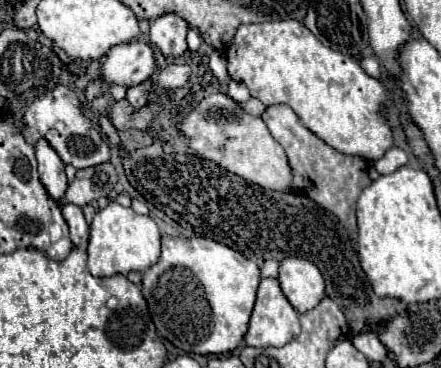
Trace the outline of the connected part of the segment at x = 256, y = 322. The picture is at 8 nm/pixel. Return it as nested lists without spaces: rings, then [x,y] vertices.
[[[262,279],[256,295],[256,307],[244,337],[252,347],[282,347],[300,335],[296,309],[288,303],[278,279]]]

